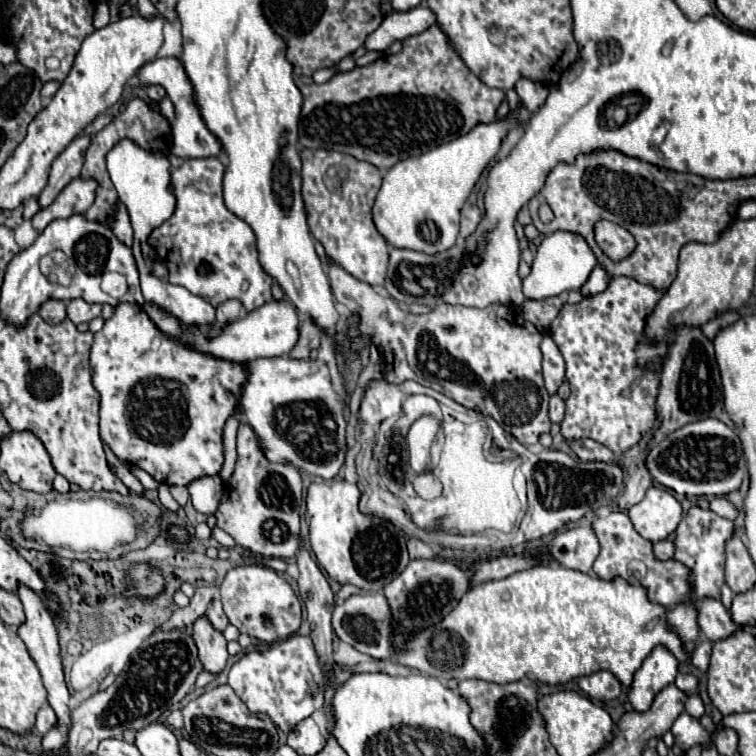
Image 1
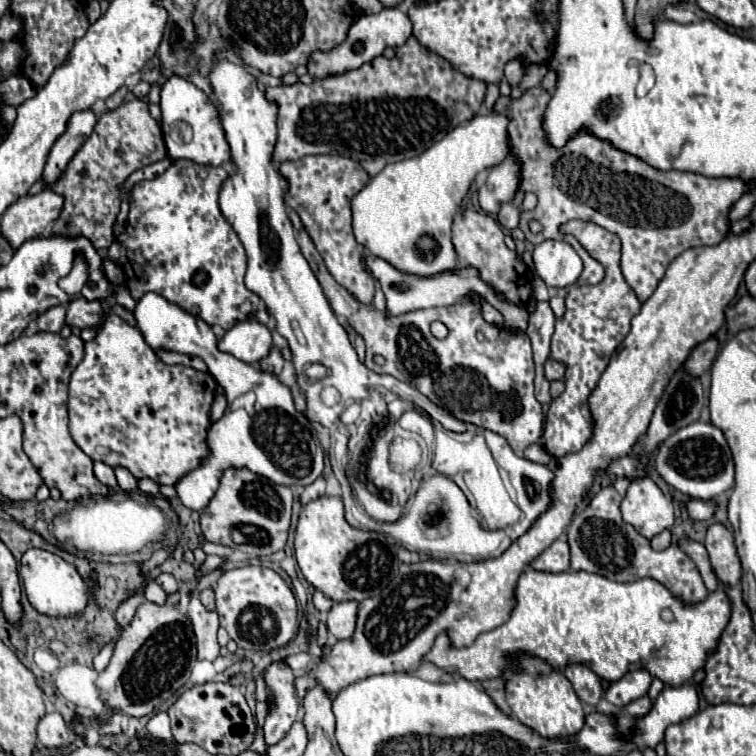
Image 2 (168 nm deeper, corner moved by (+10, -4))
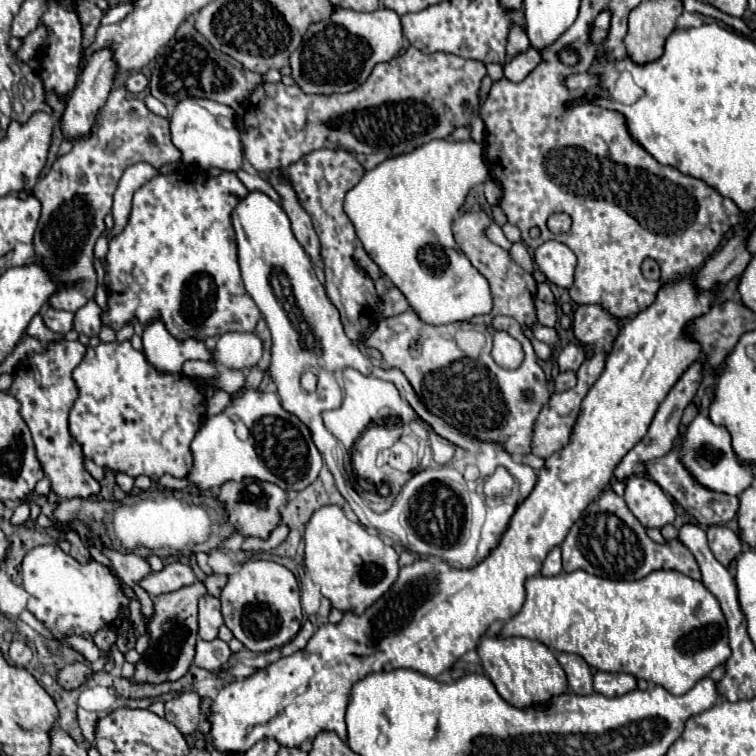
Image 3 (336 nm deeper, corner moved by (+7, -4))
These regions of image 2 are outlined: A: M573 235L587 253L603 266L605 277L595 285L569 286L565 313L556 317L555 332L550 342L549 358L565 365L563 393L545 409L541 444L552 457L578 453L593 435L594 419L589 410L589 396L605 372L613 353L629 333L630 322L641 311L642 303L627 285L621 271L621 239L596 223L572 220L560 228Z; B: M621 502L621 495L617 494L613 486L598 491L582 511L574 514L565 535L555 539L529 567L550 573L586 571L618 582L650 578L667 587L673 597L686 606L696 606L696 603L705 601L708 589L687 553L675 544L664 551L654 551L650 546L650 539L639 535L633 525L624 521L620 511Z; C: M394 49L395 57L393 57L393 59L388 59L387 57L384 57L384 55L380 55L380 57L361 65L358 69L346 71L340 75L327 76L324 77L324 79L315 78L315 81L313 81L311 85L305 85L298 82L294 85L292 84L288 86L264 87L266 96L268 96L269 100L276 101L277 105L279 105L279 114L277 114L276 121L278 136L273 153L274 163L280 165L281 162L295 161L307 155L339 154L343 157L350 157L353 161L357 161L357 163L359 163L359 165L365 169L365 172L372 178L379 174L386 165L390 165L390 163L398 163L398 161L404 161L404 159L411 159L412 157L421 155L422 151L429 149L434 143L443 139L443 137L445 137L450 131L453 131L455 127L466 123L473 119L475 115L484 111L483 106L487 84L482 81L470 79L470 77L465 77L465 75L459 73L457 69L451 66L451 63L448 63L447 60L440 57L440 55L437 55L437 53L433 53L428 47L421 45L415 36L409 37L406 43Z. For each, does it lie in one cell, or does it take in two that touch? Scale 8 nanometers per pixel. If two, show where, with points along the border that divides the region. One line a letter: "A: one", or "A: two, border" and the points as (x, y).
A: one
B: two, border (565, 535), (570, 549), (571, 569)
C: one

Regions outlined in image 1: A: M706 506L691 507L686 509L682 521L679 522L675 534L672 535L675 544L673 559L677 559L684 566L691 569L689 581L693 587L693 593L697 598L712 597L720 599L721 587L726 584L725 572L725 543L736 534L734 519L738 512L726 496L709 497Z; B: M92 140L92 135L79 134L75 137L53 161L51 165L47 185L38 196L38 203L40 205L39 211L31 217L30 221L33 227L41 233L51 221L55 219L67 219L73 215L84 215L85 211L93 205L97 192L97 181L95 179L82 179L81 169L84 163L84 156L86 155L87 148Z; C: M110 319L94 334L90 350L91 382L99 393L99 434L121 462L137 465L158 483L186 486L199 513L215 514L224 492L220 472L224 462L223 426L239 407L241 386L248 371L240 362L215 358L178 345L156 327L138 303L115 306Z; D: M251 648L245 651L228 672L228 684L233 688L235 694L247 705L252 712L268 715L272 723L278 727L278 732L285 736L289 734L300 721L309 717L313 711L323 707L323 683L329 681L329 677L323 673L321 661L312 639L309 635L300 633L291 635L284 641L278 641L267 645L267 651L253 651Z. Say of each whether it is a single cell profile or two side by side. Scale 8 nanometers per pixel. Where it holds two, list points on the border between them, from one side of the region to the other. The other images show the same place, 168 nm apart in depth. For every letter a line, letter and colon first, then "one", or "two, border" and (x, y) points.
A: two, border (706, 505), (717, 514), (732, 520)
B: two, border (79, 176), (73, 178), (48, 205), (41, 208)
C: two, border (219, 474), (199, 476), (185, 485)
D: one

